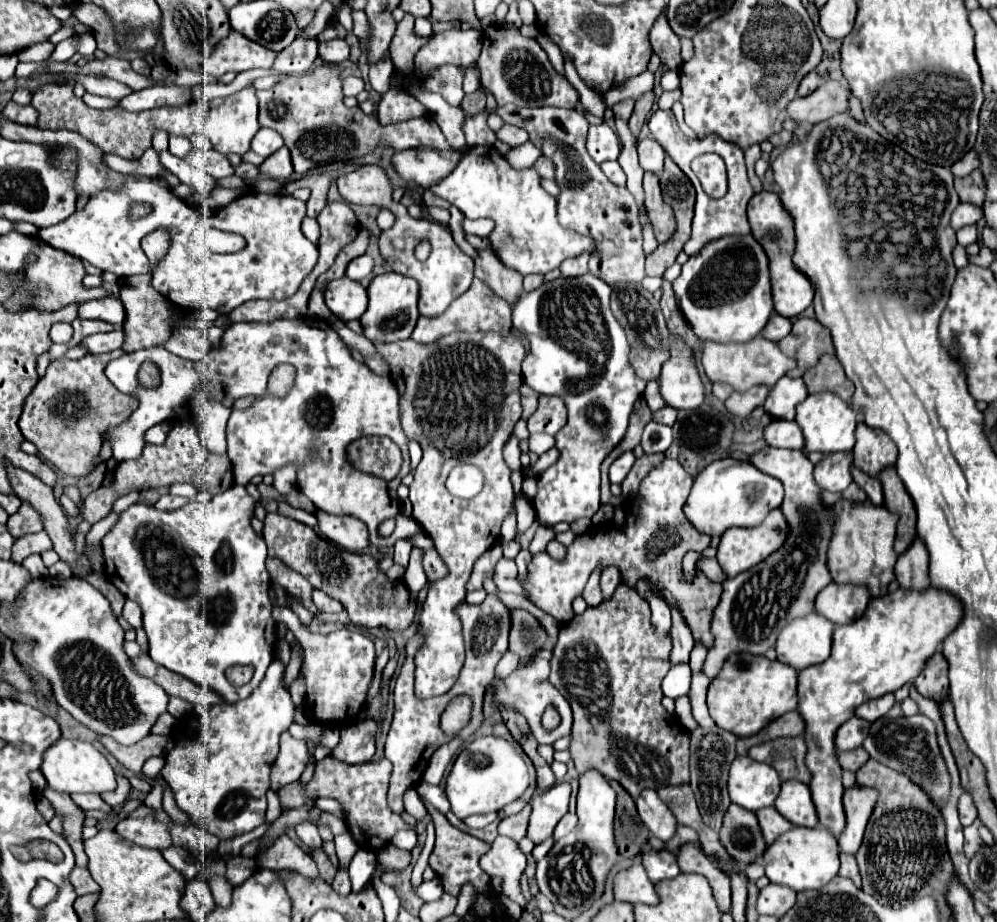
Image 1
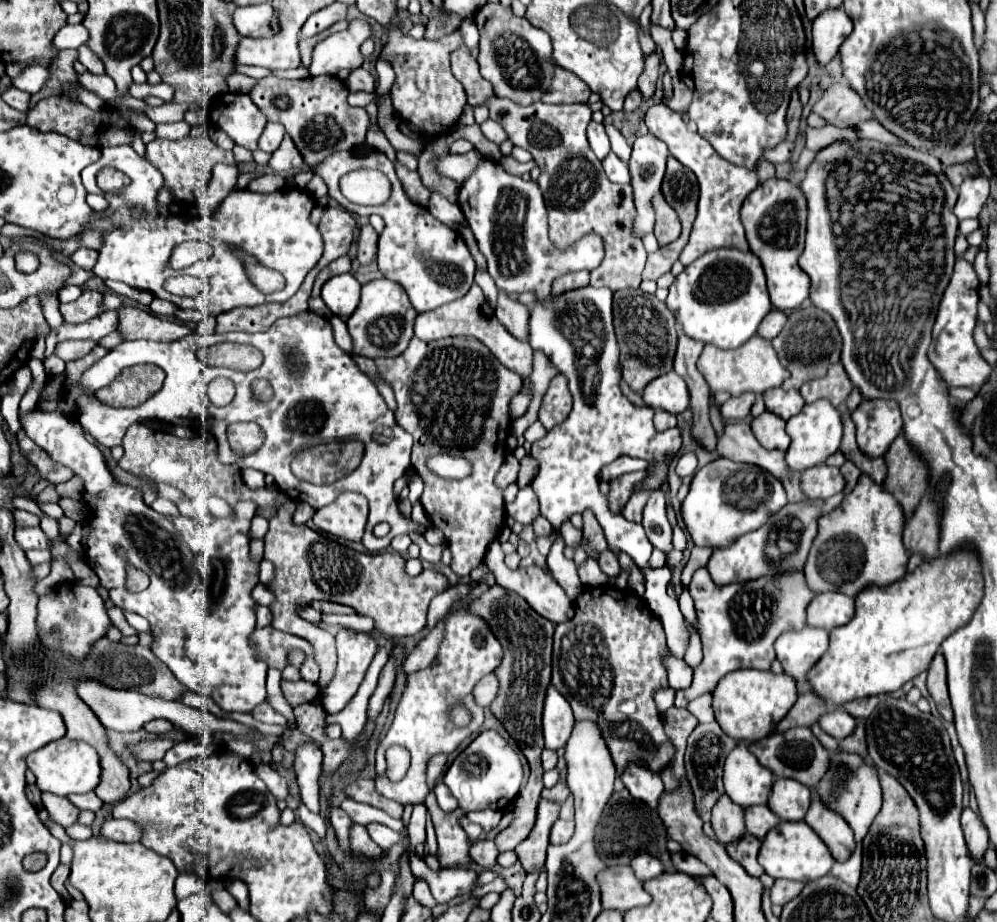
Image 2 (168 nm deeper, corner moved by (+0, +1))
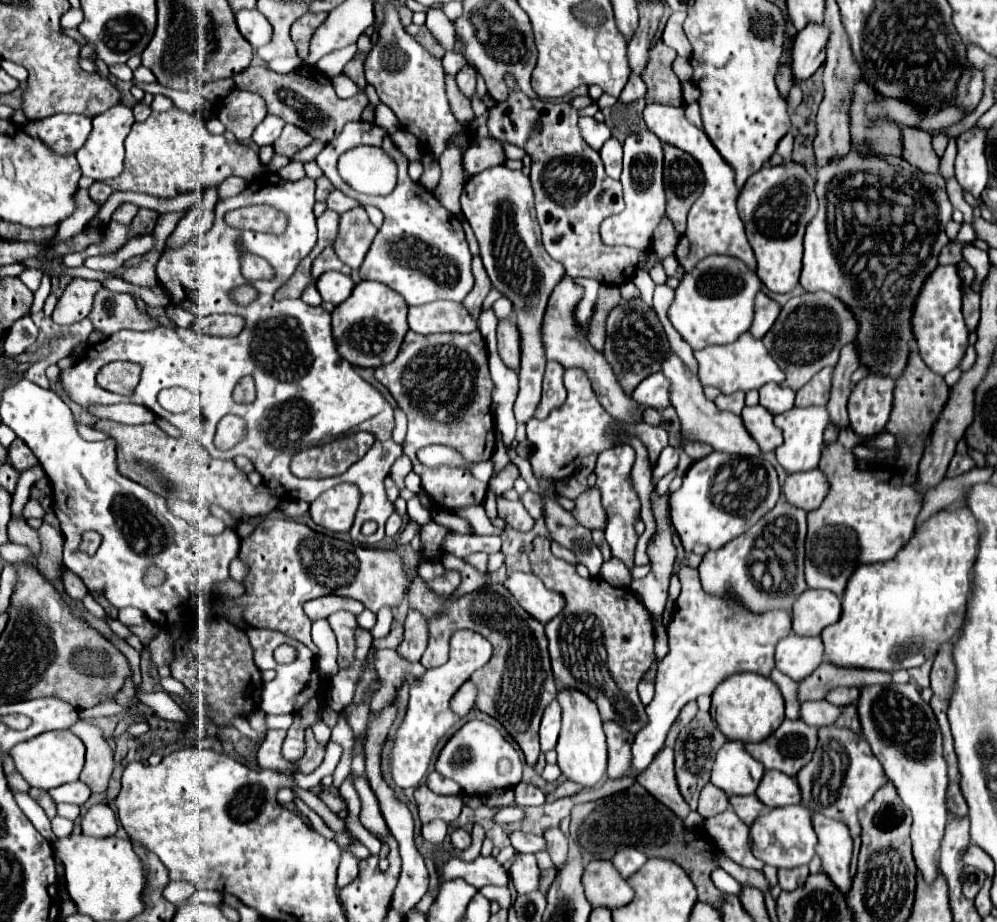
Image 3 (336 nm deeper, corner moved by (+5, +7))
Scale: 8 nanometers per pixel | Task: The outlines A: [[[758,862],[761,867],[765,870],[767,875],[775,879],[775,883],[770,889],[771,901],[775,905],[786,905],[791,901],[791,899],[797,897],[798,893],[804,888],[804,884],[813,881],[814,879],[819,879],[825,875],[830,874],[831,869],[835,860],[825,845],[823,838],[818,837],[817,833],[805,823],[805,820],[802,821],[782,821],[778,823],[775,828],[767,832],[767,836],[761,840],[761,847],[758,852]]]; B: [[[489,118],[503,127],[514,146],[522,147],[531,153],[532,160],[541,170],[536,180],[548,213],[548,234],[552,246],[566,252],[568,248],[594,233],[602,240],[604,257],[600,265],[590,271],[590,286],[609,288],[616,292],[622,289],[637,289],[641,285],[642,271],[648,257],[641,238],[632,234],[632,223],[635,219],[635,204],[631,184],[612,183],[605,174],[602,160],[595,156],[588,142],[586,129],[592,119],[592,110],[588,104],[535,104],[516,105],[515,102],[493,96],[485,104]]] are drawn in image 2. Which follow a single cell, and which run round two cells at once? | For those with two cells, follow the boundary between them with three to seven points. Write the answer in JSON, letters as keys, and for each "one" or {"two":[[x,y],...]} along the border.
{"A":{"two":[[775,880],[777,878],[788,878],[799,880],[803,884]]},"B":"one"}

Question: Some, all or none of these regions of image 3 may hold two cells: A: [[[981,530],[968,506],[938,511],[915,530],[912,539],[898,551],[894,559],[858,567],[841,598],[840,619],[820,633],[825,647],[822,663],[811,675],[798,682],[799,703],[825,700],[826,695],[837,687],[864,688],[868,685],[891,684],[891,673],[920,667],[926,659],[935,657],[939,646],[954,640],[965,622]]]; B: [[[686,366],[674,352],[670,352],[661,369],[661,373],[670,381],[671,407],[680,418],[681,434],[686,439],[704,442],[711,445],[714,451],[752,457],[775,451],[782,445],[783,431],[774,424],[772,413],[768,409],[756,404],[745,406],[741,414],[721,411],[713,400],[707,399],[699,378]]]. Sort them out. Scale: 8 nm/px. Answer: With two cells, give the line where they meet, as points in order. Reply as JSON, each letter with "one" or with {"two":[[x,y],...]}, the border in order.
{"A":{"two":[[823,660],[826,659],[840,667],[877,670],[890,674]]},"B":{"two":[[741,414],[743,425],[762,454]]}}

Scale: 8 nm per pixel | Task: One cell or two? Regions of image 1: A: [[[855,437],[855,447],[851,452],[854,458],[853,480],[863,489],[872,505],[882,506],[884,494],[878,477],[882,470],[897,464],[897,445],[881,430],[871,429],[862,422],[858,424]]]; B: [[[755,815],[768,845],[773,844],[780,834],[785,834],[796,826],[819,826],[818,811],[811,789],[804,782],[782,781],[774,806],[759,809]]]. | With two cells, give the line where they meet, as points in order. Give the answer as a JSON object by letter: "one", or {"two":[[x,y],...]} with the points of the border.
{"A":{"two":[[853,467],[861,469],[870,477],[877,478]]},"B":{"two":[[773,807],[784,816],[795,827]]}}

